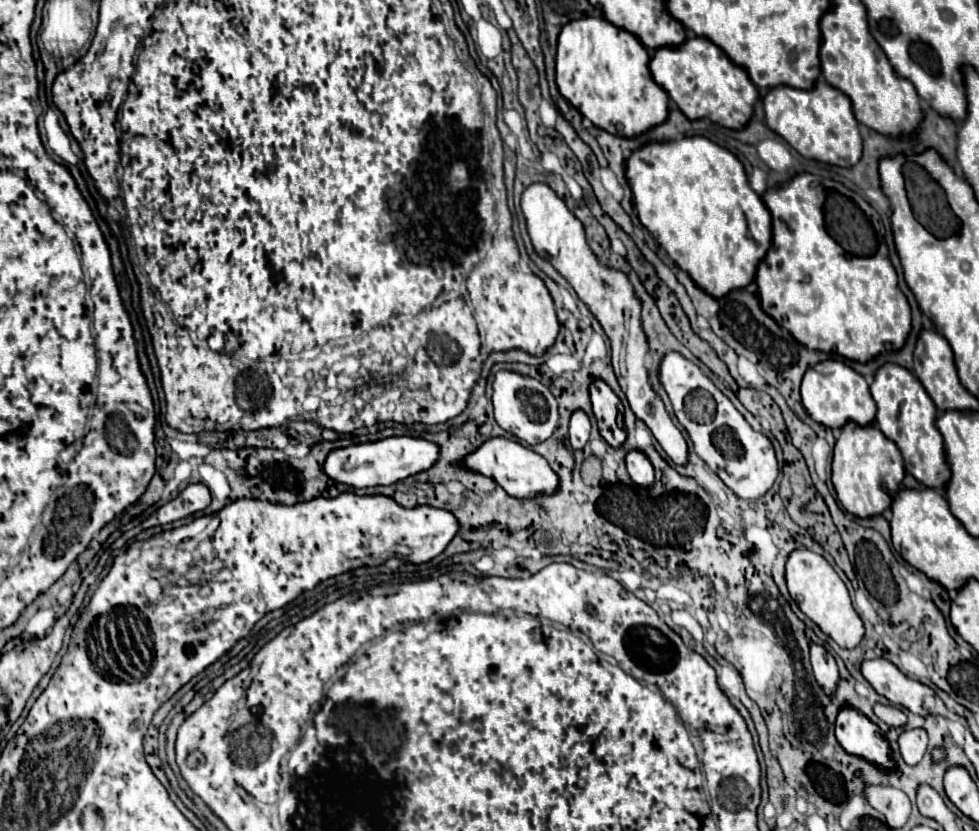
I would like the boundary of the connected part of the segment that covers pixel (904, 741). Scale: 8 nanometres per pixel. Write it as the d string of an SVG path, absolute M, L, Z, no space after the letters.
M921 728L915 730L905 730L899 736L899 748L901 748L901 756L907 764L917 764L925 750L927 750L927 734Z

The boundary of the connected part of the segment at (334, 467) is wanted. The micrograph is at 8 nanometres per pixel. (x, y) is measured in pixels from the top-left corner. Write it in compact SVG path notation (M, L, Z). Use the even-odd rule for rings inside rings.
M393 436L393 438L379 440L379 442L357 444L357 446L333 450L327 456L323 470L333 480L353 486L353 488L387 486L387 484L405 480L407 476L429 470L437 462L437 458L439 458L439 446L435 446L435 442L429 442L423 438L411 438L411 436Z

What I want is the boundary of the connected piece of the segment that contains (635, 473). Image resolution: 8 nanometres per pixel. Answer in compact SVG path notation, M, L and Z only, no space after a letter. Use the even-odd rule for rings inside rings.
M629 452L627 458L625 458L625 464L627 464L627 472L631 476L631 480L639 486L639 488L651 488L653 482L655 482L655 476L653 476L653 466L651 462L647 460L647 456L643 452Z

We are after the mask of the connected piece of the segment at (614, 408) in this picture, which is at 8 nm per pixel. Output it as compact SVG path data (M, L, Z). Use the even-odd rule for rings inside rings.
M595 380L589 390L591 390L591 404L593 404L599 434L605 438L605 442L611 448L623 446L623 442L627 440L627 434L621 426L617 426L617 416L623 414L621 400L603 380Z

